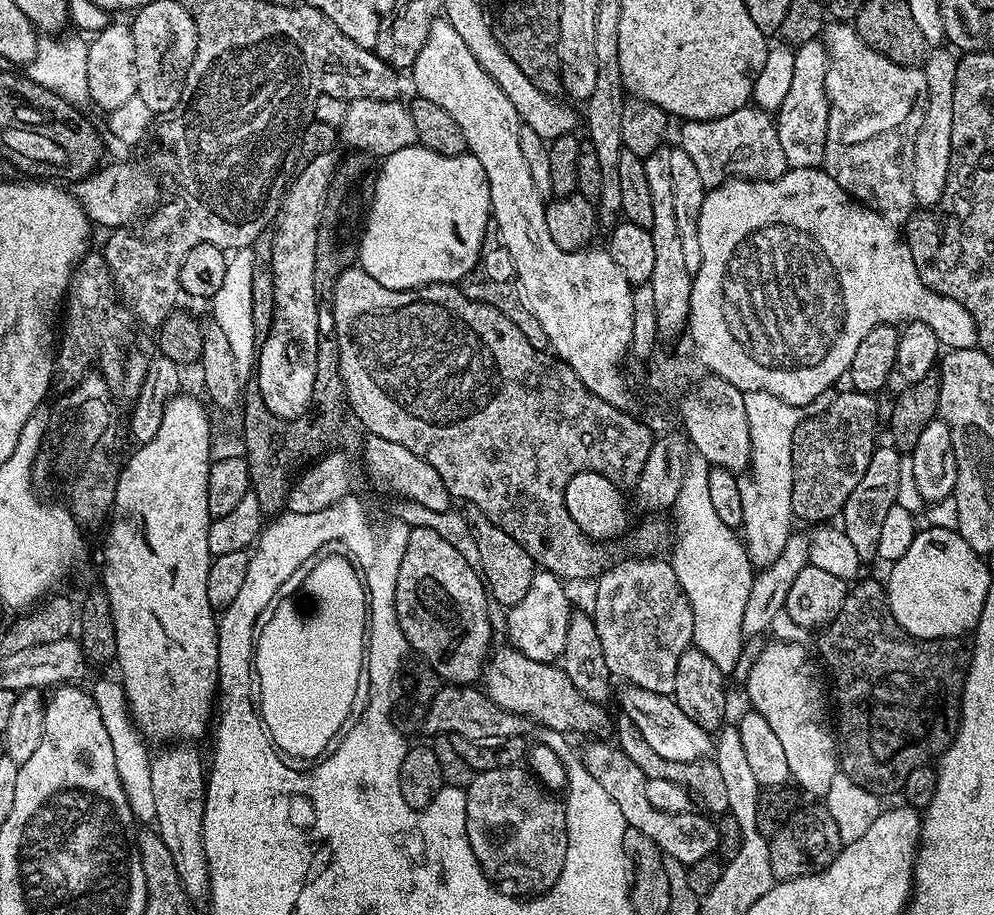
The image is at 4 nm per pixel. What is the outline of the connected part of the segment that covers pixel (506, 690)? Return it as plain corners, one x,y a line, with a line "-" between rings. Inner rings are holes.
511,646
498,648
489,655
482,673
482,691
495,704
514,714
522,714
537,725
553,728
565,734
600,734
607,726
608,716
604,713
605,709
583,696
574,686
574,682
566,678
563,667
555,663
534,662

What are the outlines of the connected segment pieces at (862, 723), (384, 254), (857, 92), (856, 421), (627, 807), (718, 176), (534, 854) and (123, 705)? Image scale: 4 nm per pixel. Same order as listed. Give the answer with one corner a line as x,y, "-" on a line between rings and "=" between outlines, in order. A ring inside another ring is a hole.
857,579
849,587
842,610
819,633
820,656
836,687
834,732
838,737
839,771
876,797
886,798
891,792
903,789
912,770
935,761
952,745
960,725
960,696
972,654
969,645
960,638
923,640
910,635
888,609
885,585
864,579
=
423,146
403,148
394,154
383,157
378,168
377,182
380,184
380,196
376,196
374,211
372,211
372,224
368,224
368,233
364,235
364,264
368,264
366,274
373,278
384,280
392,288
406,290
407,288
420,288
423,284
451,284
459,282
468,271
476,265
480,256
480,248
486,242
484,236
490,232
490,217
492,215
492,203
490,202
490,186
486,178
486,170
482,170
482,162
471,154
463,156
443,156
437,152
431,152
=
848,22
829,23
822,33
822,43
828,51
828,137
822,170
830,178
834,178
834,182
838,182
838,186
842,186
842,190
846,190
852,199
874,209
886,223
893,226
907,225
917,207
912,185
916,128
908,119
915,108
917,111
926,92
923,71
890,62
890,58
875,52
=
872,394
860,399
848,396
834,397
832,405
821,416
805,415
794,430
792,514
797,521
828,522
831,516
839,517
844,511
846,498
850,498
858,482
862,482
866,466
870,466
872,451
878,446
875,420
877,397
=
600,738
593,740
596,741
586,745
584,752
582,751
584,765
602,785
602,790
606,790
610,798
614,798
618,810
622,810
622,818
627,827
642,830
642,834
646,834
650,842
657,844
665,856
674,858
686,866
702,862
702,858
713,855
719,849
722,837
711,815
701,814
699,811
696,813
696,810
663,812
655,809
646,796
649,779
642,774
642,770
638,770
637,764
630,762
630,758
626,758
626,754
615,743
603,744
=
755,106
739,108
734,114
726,114
713,120
686,120
679,125
680,140
678,147
690,154
694,166
698,166
698,174
702,178
705,189
717,188
725,180
739,178
741,180
777,180
789,171
786,154
782,154
782,142
778,142
778,130
773,113
=
523,767
477,772
466,789
466,834
481,870
510,896
527,898
550,892
566,862
564,805
=
100,680
90,688
92,697
98,706
98,712
102,714
102,726
106,726
106,734
110,734
110,746
114,746
114,762
118,766
118,778
122,782
122,790
126,794
129,813
136,814
136,811
149,809
152,805
152,791
150,790
150,774
148,766
150,763
149,745
143,736
140,735
139,728
132,720
132,715
128,712
128,699
124,693
124,686
119,682
111,684
108,680

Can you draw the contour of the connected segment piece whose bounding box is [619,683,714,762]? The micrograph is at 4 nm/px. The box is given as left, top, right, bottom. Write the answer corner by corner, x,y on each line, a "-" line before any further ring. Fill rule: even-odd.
625,683
620,692
620,712
638,726
638,734
646,738
647,744
662,754
670,762
694,762
705,759
713,751
713,737
702,726
690,722
686,714
676,704
671,695
651,693
650,690
639,688
638,685

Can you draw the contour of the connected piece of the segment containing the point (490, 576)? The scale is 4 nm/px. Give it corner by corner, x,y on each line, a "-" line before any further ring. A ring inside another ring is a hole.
470,504
463,510
465,518
468,519
468,532
472,535
472,544
476,547
474,560
489,597
495,603
497,600
502,606
501,609
513,608
515,604
522,602
522,598
526,598
526,590
530,590
532,579
538,571
537,564
530,558
530,554
526,554
526,550
522,550
522,546
518,546
518,542
514,542
514,538
510,538
510,534
506,534
506,530
490,522
490,518
486,518
486,514
478,510
478,506

